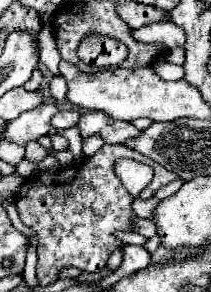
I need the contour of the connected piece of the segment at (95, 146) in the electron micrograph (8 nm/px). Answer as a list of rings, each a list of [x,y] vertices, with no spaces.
[[[97,134],[89,136],[89,138],[83,138],[83,154],[85,156],[93,156],[97,150],[101,150],[103,144],[105,144],[105,140],[99,138]]]

